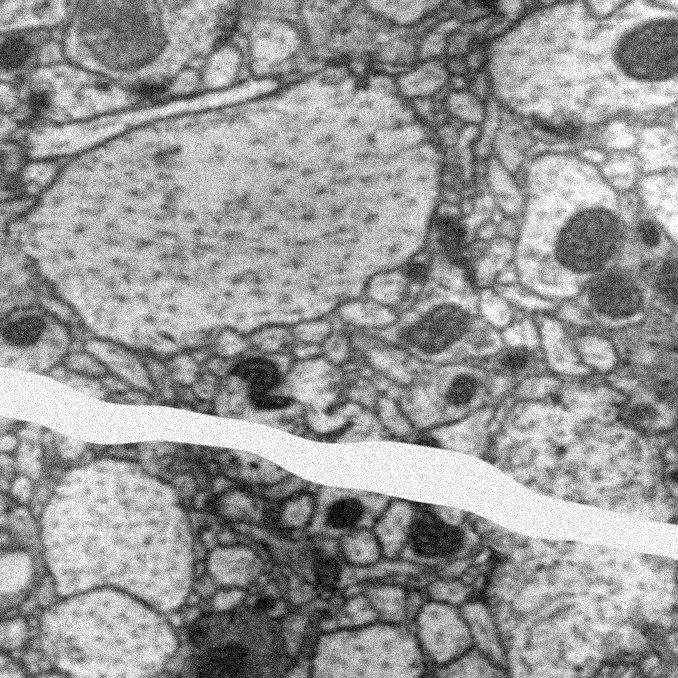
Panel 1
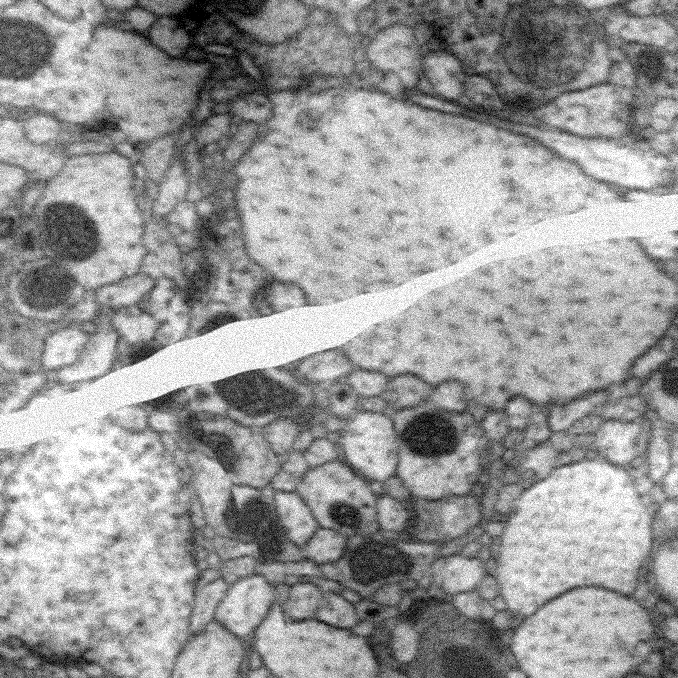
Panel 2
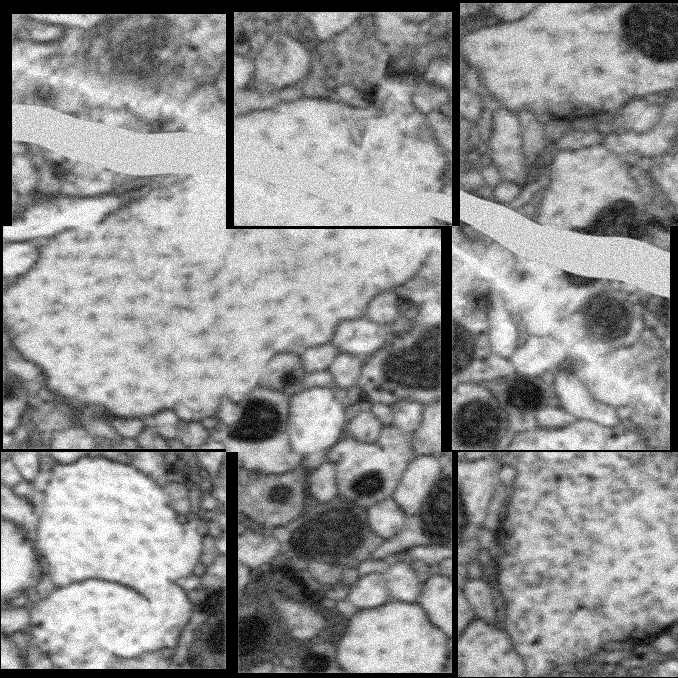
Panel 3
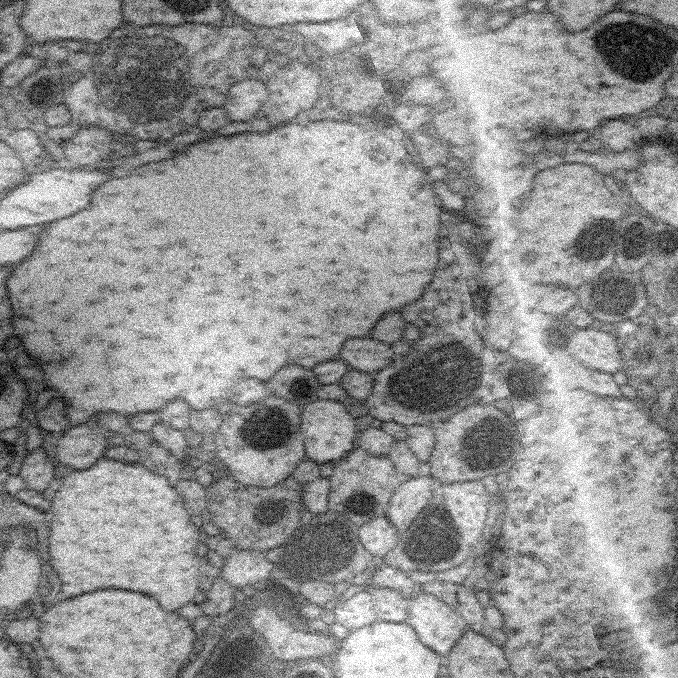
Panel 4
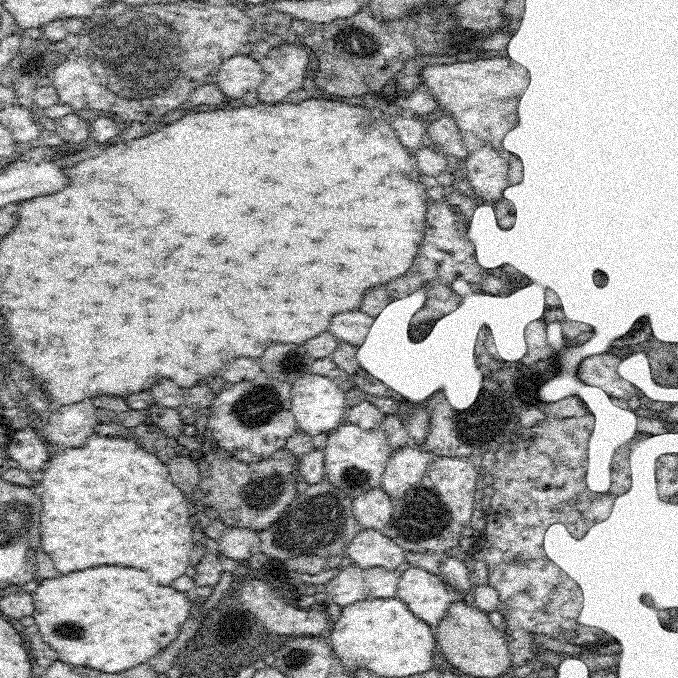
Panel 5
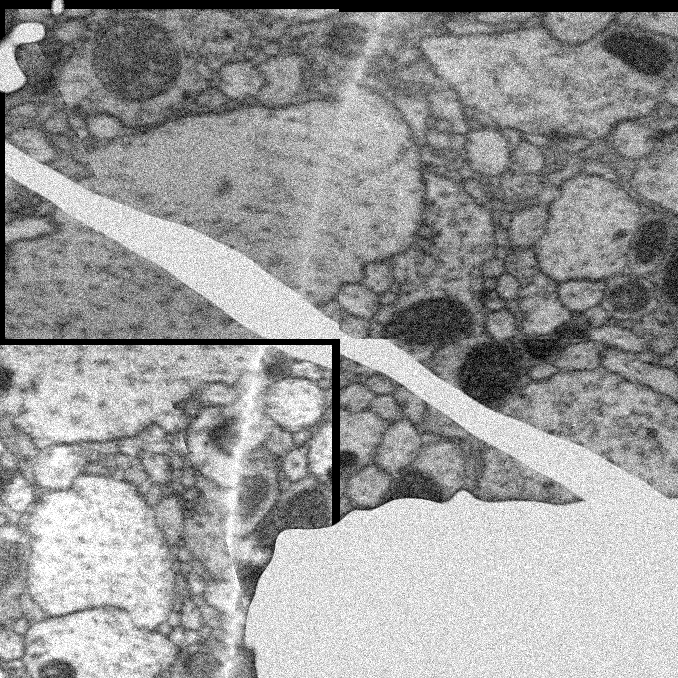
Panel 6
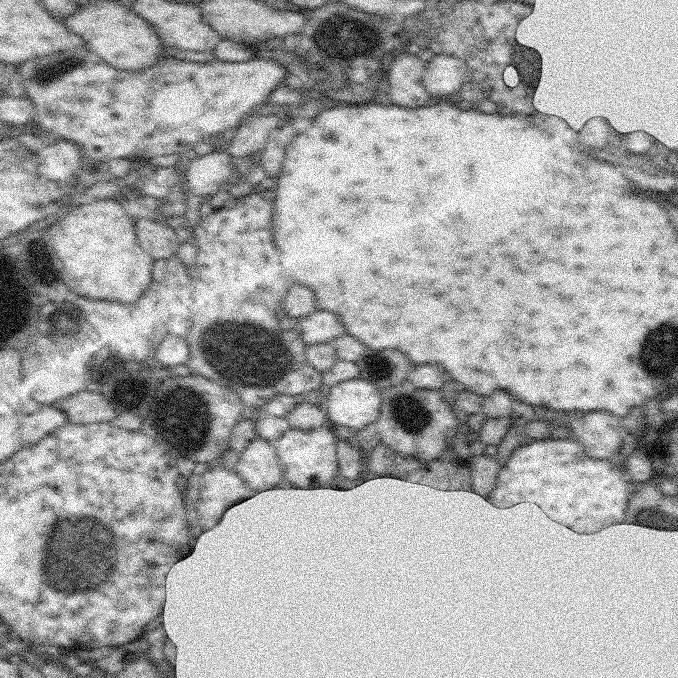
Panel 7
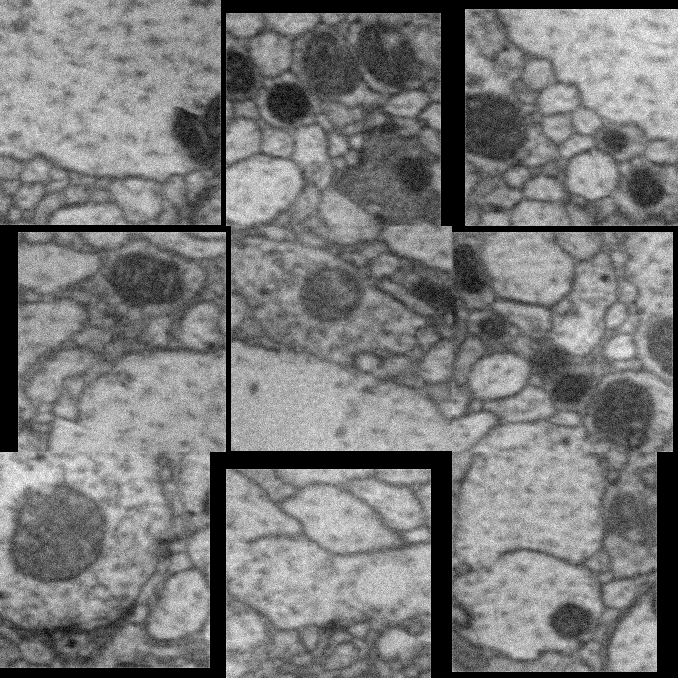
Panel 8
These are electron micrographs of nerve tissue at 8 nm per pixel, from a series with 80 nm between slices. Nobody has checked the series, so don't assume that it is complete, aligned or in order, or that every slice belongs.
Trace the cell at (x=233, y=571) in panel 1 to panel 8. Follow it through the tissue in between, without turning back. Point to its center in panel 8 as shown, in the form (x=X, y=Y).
(x=408, y=104)

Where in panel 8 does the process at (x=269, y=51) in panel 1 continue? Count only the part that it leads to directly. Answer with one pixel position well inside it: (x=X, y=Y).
(x=198, y=331)

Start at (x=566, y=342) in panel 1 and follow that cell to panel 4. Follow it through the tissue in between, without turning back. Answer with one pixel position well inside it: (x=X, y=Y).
(x=601, y=384)

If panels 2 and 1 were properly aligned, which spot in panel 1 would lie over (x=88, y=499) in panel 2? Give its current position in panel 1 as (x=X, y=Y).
(x=585, y=464)

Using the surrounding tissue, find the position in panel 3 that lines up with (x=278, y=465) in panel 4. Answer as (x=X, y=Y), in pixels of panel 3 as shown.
(x=288, y=452)

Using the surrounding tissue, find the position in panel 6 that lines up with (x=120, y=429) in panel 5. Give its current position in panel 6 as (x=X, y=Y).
(x=107, y=469)

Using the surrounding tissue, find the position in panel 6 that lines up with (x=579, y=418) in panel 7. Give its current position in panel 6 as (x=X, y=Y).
(x=77, y=453)

